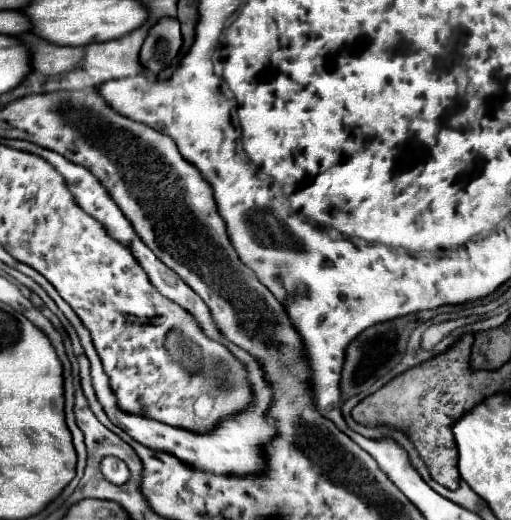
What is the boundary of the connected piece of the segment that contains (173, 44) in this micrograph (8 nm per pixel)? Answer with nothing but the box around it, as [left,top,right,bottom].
[140,18,182,74]

